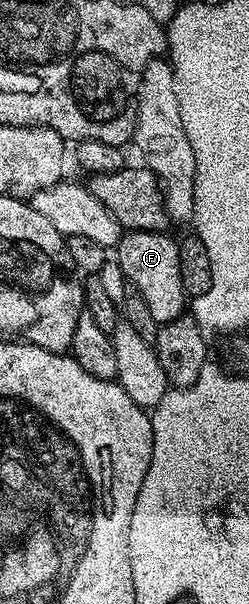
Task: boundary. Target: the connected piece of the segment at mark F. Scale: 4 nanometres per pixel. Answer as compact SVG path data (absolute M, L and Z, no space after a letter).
M128 231L115 246L114 260L120 265L131 288L139 293L150 310L150 315L157 326L170 323L174 319L185 316L186 294L182 287L182 267L178 267L178 251L180 246L177 238L167 237L167 232L146 233Z

